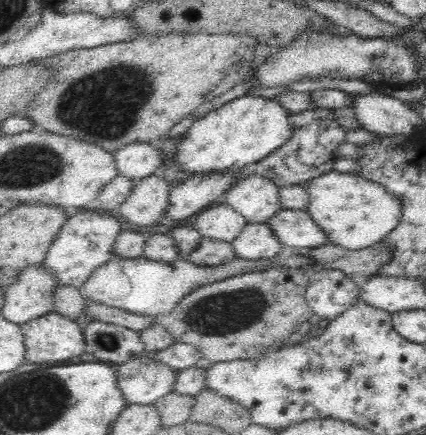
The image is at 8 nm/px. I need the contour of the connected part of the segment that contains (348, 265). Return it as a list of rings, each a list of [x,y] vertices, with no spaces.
[[[330,240],[318,248],[310,248],[310,254],[316,265],[323,269],[342,271],[347,277],[361,285],[374,275],[382,264],[391,260],[391,250],[386,243],[376,243],[368,248],[351,251],[338,247]]]

